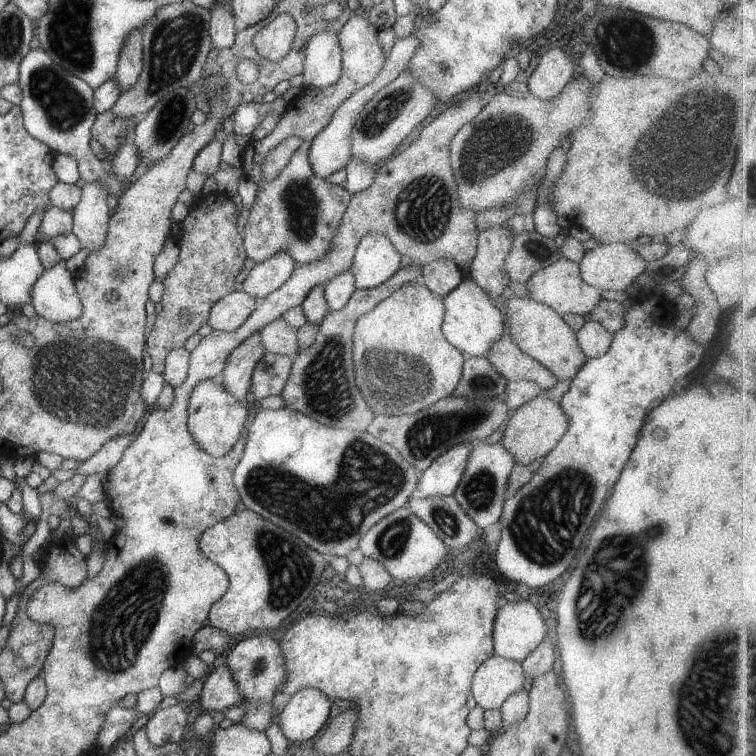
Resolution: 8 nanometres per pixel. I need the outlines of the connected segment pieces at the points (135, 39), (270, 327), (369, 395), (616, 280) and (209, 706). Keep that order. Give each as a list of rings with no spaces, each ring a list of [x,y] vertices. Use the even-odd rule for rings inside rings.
[[[142,26],[133,28],[127,33],[122,44],[116,71],[112,76],[122,92],[127,90],[136,80],[142,69]]]
[[[277,318],[260,328],[260,341],[267,353],[295,356],[298,350],[296,329],[288,326],[283,319]]]
[[[411,281],[356,320],[352,330],[354,377],[373,414],[413,414],[449,396],[457,386],[465,356],[445,340],[440,329],[443,315],[442,297]]]
[[[626,243],[598,244],[578,262],[583,283],[601,290],[625,290],[644,271],[645,261]]]
[[[219,665],[206,677],[198,702],[205,710],[220,710],[239,705],[242,696],[238,694],[237,685],[230,675],[227,666]]]

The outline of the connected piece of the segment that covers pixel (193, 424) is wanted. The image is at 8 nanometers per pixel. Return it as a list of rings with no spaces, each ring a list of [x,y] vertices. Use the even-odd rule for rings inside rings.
[[[217,379],[198,382],[189,395],[186,408],[186,427],[197,446],[212,457],[223,456],[237,442],[241,428],[248,418],[250,407],[230,395]]]

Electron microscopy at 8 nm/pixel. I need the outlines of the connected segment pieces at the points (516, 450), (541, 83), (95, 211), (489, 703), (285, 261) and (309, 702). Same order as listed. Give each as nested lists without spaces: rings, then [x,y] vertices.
[[[539,394],[510,412],[510,417],[502,425],[499,444],[510,453],[515,463],[527,467],[535,458],[544,457],[557,444],[566,428],[567,419],[559,404]]]
[[[551,48],[540,56],[525,83],[531,95],[547,100],[553,98],[575,75],[576,67],[571,60],[559,48]]]
[[[93,181],[80,188],[79,202],[72,208],[72,229],[81,248],[97,250],[104,241],[109,220],[109,208],[105,203],[108,190],[105,185]]]
[[[491,655],[473,673],[470,693],[483,710],[499,709],[511,693],[525,688],[521,665],[499,655]]]
[[[276,252],[262,263],[255,263],[241,284],[241,291],[257,300],[277,290],[293,272],[297,263],[286,252]]]
[[[317,689],[296,690],[278,714],[279,728],[288,741],[305,742],[323,726],[331,710],[331,701]]]

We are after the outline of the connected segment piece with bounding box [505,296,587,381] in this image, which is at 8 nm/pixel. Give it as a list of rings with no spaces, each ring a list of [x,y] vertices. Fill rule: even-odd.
[[[528,297],[505,300],[507,326],[517,348],[548,368],[557,381],[571,380],[581,365],[587,360],[576,339],[576,331],[571,330],[565,321],[546,304],[538,303]]]

